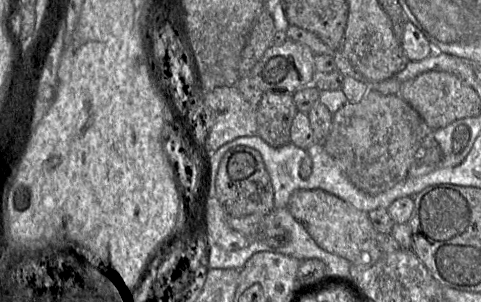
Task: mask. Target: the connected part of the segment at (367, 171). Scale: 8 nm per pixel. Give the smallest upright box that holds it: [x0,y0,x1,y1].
[322,88,442,195]

